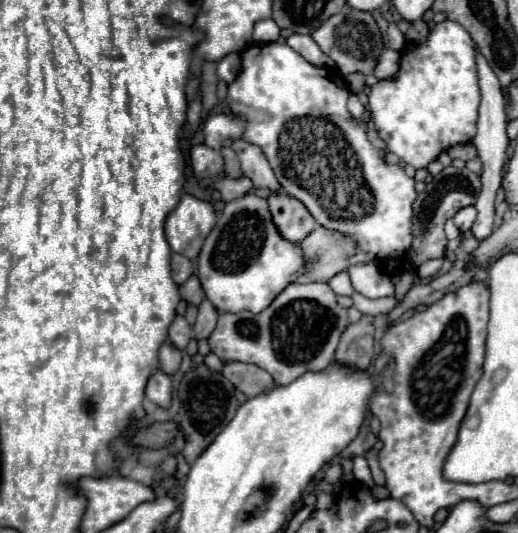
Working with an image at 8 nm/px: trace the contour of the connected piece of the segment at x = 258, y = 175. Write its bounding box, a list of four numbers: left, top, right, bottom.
[231,140,285,194]

